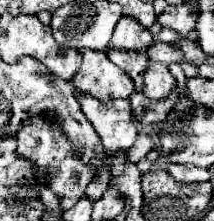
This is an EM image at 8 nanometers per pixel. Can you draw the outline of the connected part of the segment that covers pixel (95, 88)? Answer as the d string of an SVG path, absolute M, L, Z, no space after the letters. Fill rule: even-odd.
M82 51L82 65L72 83L102 101L128 99L134 93L134 81L106 57L102 51Z

